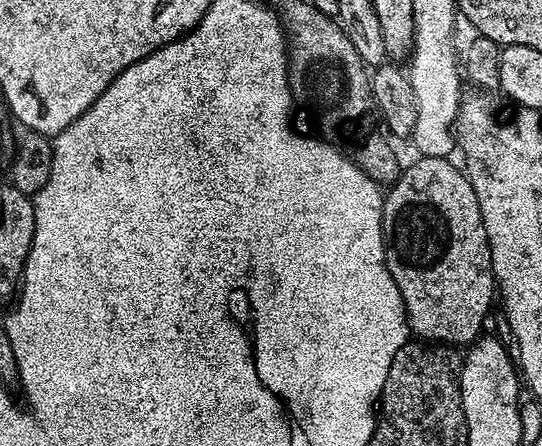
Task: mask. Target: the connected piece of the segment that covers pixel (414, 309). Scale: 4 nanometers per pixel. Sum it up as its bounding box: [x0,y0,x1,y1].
[384,156,497,346]

